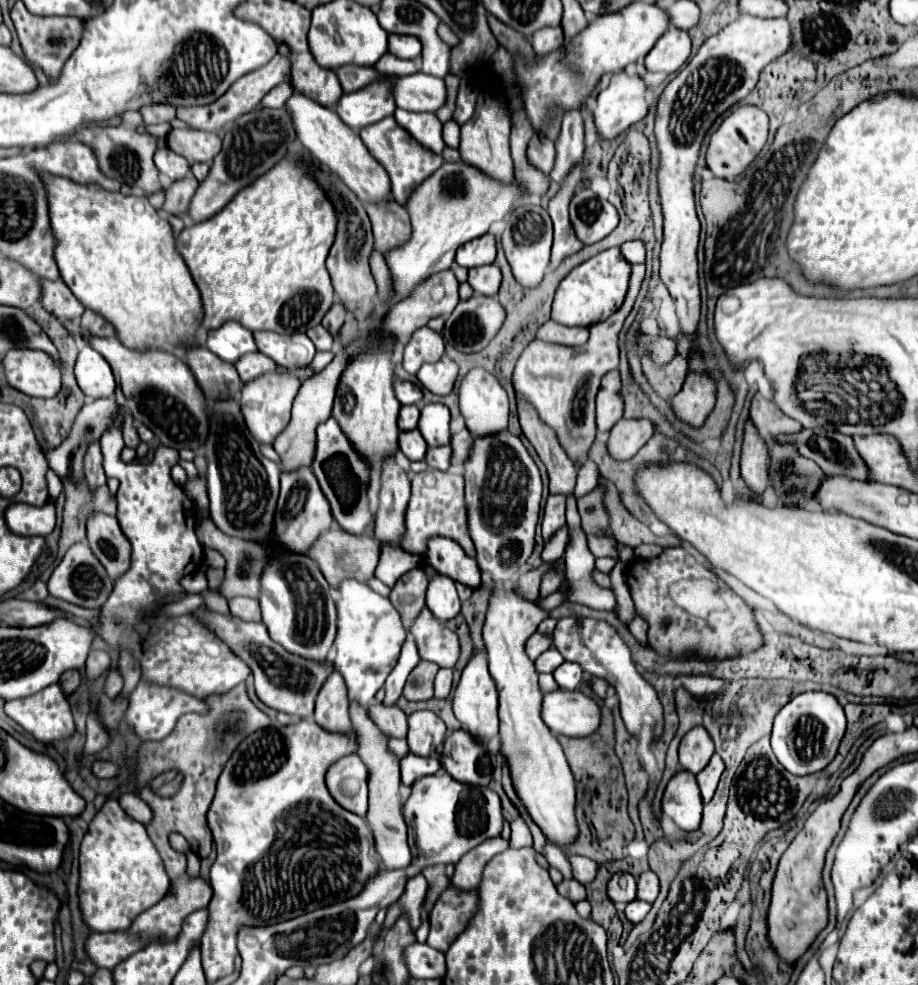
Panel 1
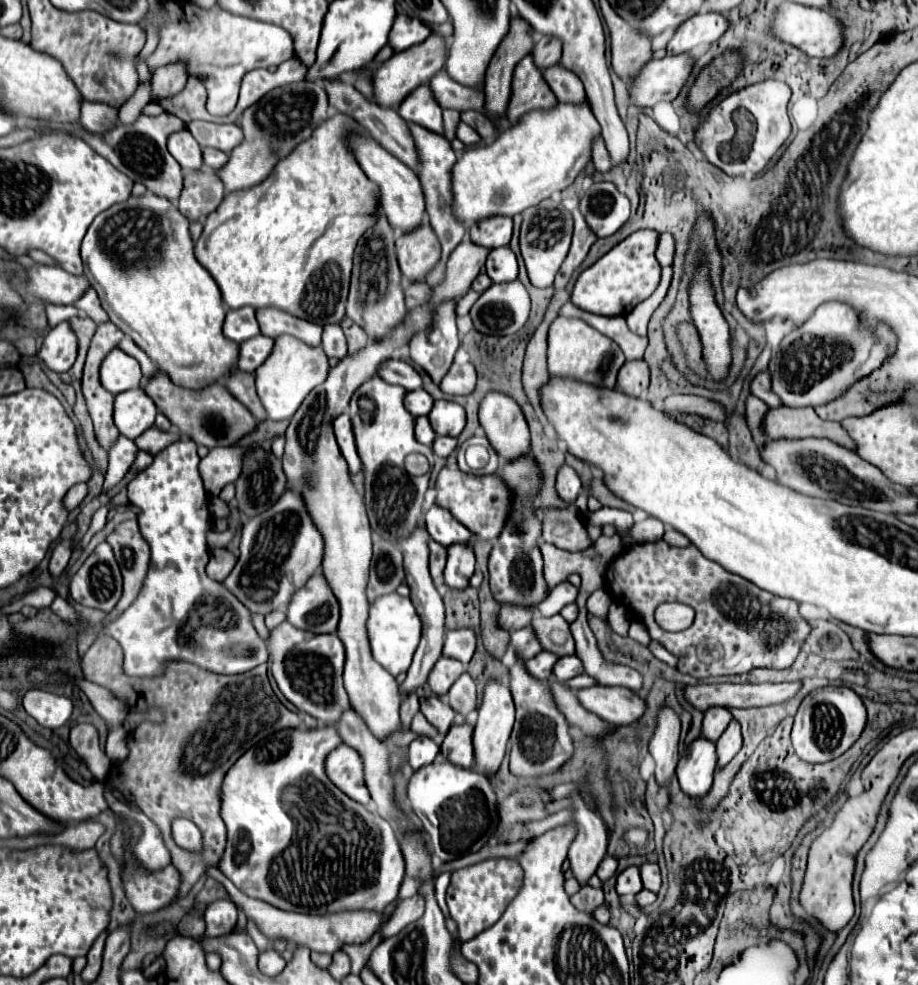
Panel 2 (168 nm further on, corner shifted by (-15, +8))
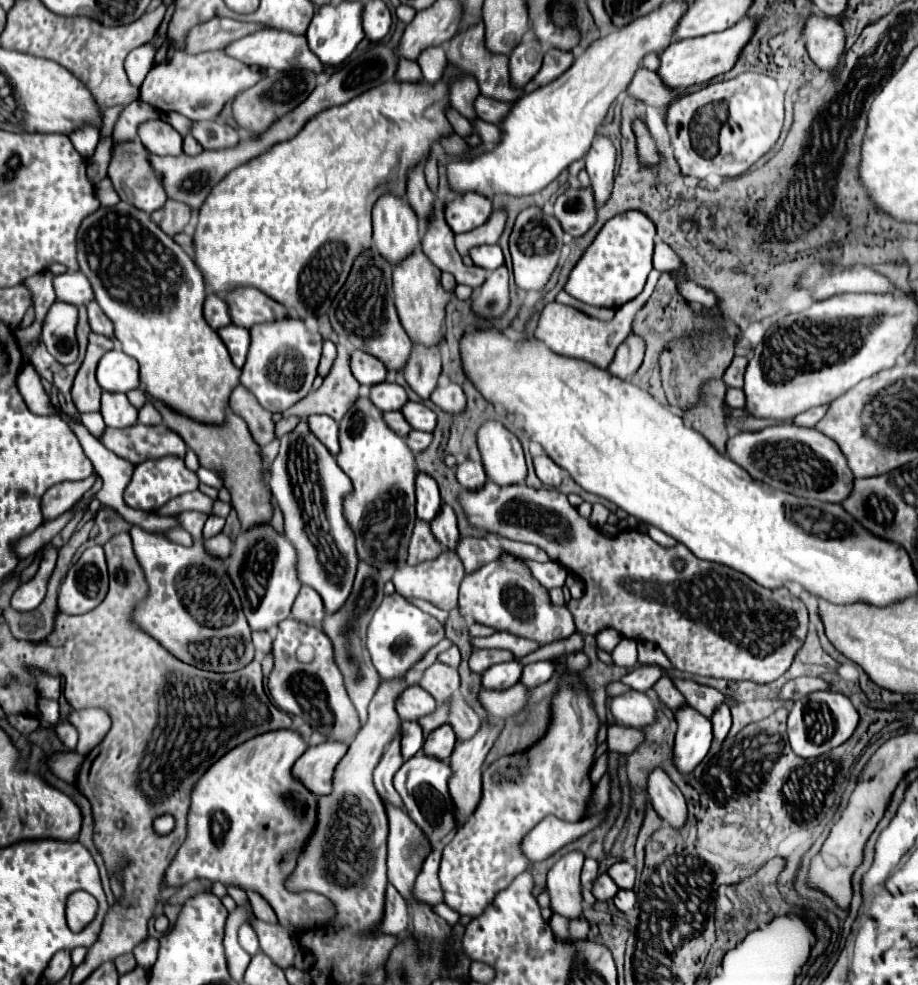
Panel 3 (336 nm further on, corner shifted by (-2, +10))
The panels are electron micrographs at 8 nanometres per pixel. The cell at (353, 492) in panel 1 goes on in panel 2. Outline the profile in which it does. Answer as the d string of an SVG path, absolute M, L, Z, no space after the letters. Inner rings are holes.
M339 415L333 421L333 429L335 429L335 437L339 443L339 449L349 465L351 475L357 475L361 471L361 459L357 455L357 447L355 447L355 437L353 437L353 429L351 429L351 421L349 415Z

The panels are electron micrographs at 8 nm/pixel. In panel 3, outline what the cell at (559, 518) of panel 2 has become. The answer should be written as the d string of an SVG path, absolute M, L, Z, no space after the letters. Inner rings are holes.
M486 481L476 491L462 489L458 493L458 503L470 525L512 541L538 545L552 557L552 561L564 565L584 581L584 597L568 603L578 631L596 635L600 629L612 627L624 637L652 641L666 653L678 671L716 679L770 683L790 667L796 651L806 639L808 611L798 597L788 593L788 589L764 589L734 569L694 557L682 543L666 549L636 529L622 531L616 537L604 537L596 527L580 517L576 507L568 503L566 495L556 489L532 489L526 485L502 487L494 481ZM676 557L686 561L682 573L672 567Z

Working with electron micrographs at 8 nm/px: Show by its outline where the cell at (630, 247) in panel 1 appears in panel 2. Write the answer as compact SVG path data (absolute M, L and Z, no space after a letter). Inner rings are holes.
M661 233L659 235L659 247L657 247L657 259L665 267L673 265L673 255L675 255L675 239L671 233Z

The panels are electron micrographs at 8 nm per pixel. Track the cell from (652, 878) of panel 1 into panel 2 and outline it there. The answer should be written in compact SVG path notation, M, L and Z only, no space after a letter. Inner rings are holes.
M643 863L639 867L639 873L641 873L641 881L643 881L643 887L657 893L659 887L661 887L661 875L659 875L659 865L657 863Z

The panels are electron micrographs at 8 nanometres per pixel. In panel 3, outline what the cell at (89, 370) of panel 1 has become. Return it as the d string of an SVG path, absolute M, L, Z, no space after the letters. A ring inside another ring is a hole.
M112 349L100 359L96 369L96 379L104 391L128 393L130 389L140 385L138 363L132 357L124 355L122 351Z

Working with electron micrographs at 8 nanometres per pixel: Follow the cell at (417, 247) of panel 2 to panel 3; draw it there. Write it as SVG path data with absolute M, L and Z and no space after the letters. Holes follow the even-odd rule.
M416 249L414 253L410 253L400 263L394 265L392 279L394 279L394 303L406 333L414 341L420 341L424 345L434 345L434 341L442 337L444 307L452 297L440 285L440 269L428 261L422 249Z

